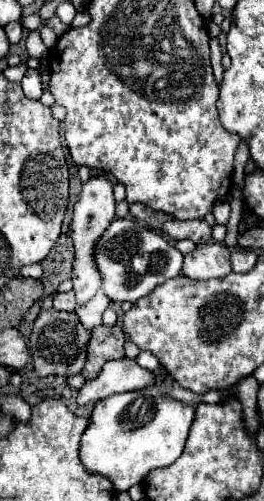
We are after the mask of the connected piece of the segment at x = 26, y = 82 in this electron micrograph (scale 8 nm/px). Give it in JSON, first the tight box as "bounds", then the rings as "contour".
{"bounds":[21,70,43,100],"contour":[[[27,70],[27,74],[23,76],[21,80],[21,86],[23,86],[23,92],[27,98],[31,100],[39,100],[43,90],[41,90],[41,78],[39,78],[39,70]]]}

